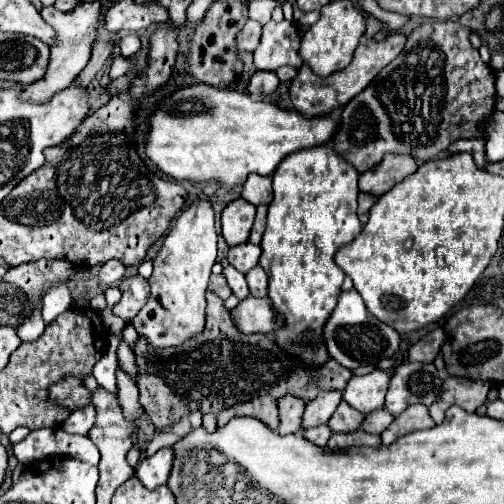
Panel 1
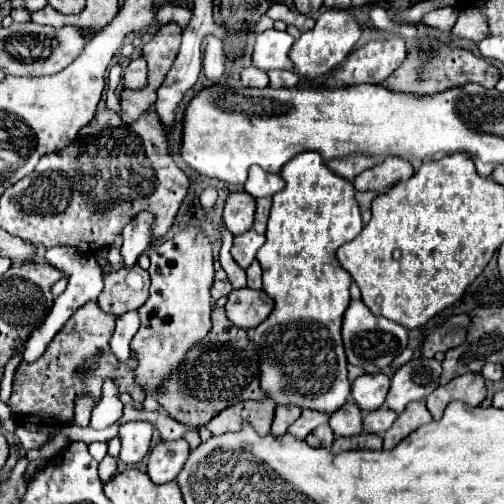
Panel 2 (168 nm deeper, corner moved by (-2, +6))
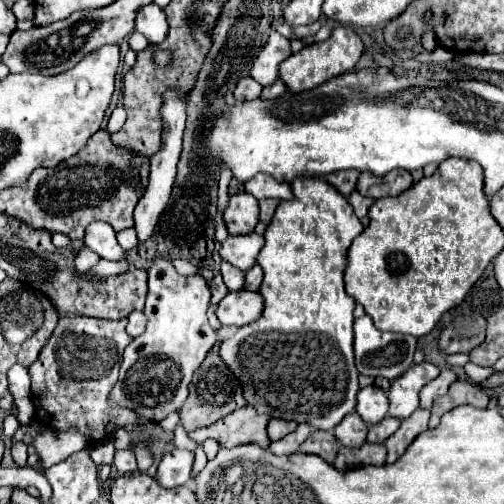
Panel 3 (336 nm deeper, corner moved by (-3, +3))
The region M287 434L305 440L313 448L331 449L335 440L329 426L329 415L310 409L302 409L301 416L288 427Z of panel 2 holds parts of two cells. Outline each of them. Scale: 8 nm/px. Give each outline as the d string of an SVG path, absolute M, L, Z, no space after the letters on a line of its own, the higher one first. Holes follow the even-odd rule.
M302 409L301 416L288 427L287 434L305 440L312 430L324 423L329 423L328 414L319 413L317 410Z
M324 423L316 427L308 437L305 439L309 446L313 448L331 449L332 443L335 440L333 430L331 430L329 423Z

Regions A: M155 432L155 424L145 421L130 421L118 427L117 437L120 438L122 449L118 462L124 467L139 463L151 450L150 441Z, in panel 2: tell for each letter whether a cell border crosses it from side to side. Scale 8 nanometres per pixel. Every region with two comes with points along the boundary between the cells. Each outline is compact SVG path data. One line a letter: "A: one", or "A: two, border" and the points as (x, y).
A: one

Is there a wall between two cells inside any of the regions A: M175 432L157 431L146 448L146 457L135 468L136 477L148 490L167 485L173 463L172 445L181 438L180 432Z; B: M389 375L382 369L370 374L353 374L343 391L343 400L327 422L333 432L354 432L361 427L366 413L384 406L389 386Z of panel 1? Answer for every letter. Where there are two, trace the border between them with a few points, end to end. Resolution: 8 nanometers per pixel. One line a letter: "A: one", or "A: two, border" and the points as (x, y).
A: two, border (171, 447), (160, 447), (146, 457)
B: two, border (343, 400), (354, 407), (365, 414)

